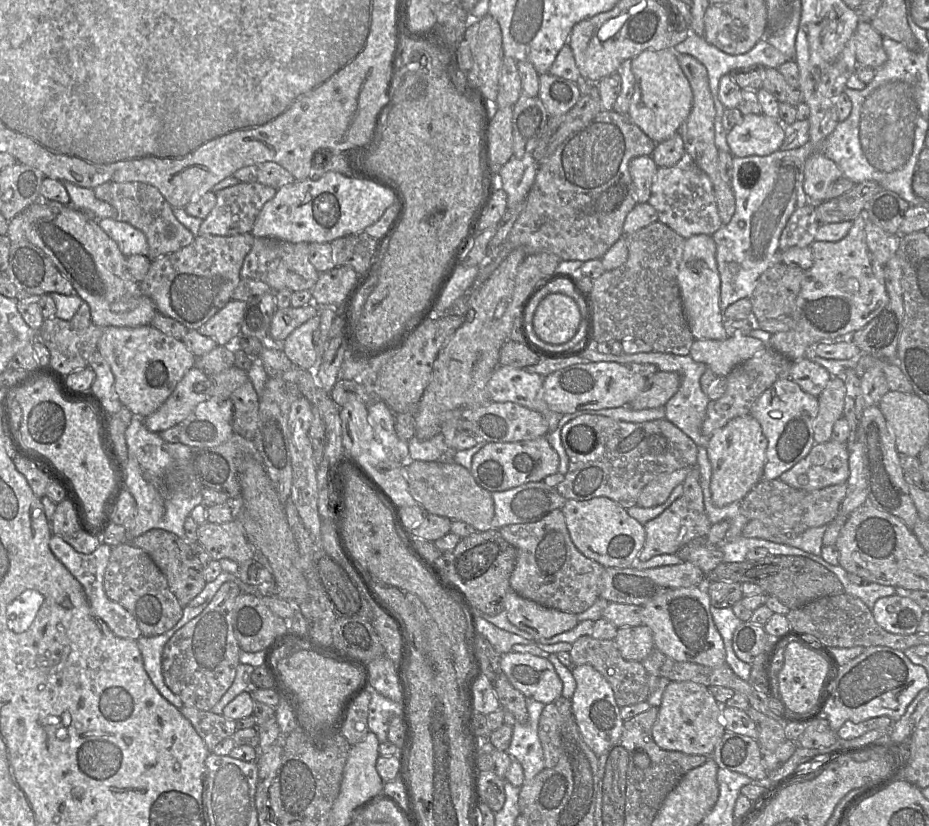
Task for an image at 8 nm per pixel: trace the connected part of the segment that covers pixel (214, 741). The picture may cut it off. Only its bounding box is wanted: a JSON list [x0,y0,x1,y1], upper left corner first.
[178,705,236,752]

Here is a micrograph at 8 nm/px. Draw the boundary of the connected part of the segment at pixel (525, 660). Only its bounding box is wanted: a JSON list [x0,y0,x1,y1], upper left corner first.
[500,651,563,704]

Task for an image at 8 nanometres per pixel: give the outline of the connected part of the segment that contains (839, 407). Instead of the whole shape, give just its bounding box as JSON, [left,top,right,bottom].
[813,376,845,443]

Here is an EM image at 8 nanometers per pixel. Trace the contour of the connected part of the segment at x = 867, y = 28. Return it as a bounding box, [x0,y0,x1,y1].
[852,19,887,69]

